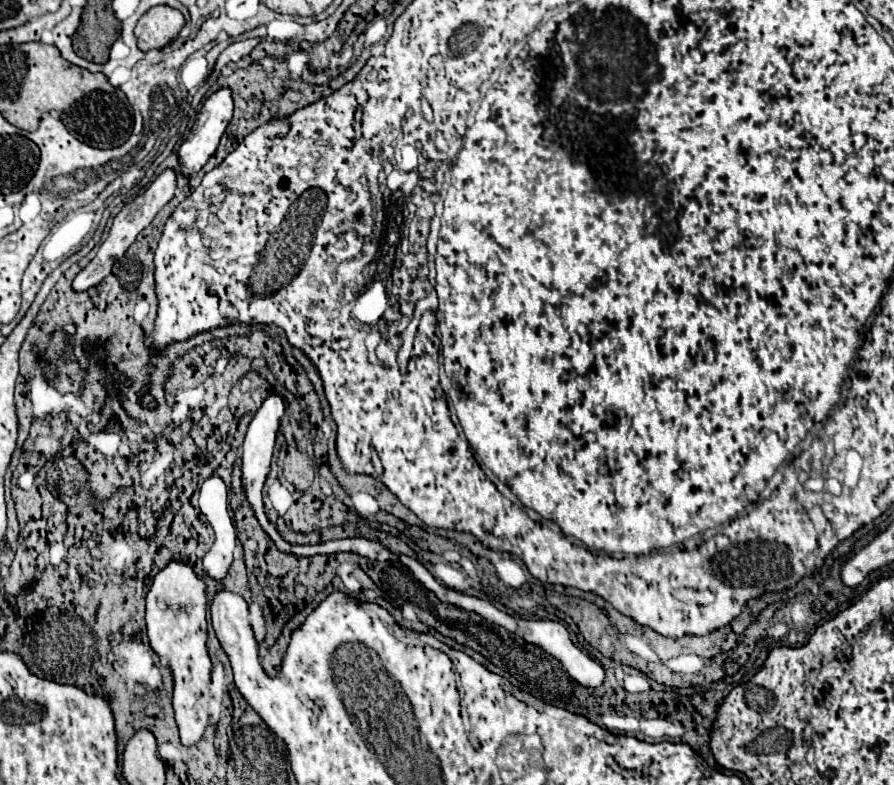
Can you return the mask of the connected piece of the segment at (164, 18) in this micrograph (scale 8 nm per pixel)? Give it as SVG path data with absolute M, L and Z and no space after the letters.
M155 6L147 10L135 28L139 50L147 52L153 48L167 46L183 26L185 26L183 14L171 6Z

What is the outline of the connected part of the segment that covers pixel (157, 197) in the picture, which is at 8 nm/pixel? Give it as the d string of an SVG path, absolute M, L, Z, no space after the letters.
M165 170L141 196L137 196L135 200L131 200L131 202L127 202L127 204L123 206L123 210L115 216L113 226L111 226L111 230L109 230L109 236L107 236L107 240L99 246L95 258L75 276L75 280L73 280L73 290L75 290L75 292L85 292L85 290L97 286L97 284L111 272L113 264L115 264L115 262L127 252L127 248L135 242L137 234L139 234L141 230L145 230L145 228L151 224L151 220L155 218L155 214L173 198L175 188L177 188L177 186L175 186L175 172L173 172L173 170Z

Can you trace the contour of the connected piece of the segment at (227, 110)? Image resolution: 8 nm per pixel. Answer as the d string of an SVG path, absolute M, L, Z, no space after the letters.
M221 88L205 100L191 128L189 138L181 144L177 152L183 176L193 178L213 156L227 124L231 122L231 116L233 116L231 90Z

